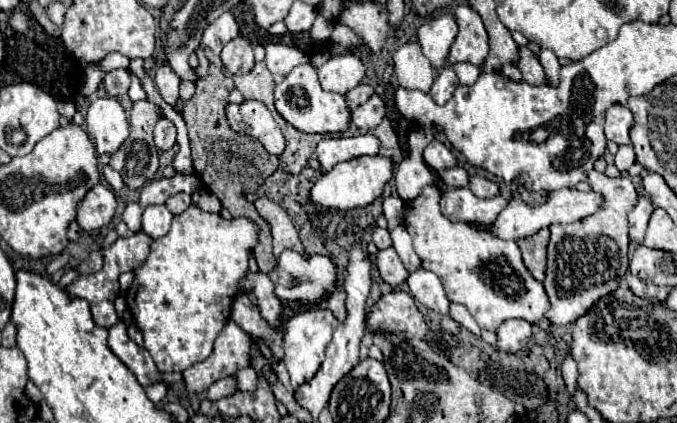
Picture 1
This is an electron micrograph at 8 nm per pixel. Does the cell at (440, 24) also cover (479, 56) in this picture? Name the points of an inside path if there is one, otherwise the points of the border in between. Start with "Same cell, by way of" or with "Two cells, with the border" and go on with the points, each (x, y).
Two cells, with the border (448, 64), (447, 57), (458, 33), (457, 22), (450, 10)

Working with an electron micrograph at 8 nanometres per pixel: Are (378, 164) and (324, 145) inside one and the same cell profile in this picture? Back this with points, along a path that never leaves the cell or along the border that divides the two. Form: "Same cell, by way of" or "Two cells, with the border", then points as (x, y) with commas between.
Two cells, with the border (322, 172), (329, 172), (335, 165), (351, 161), (351, 159), (357, 157), (380, 154)

